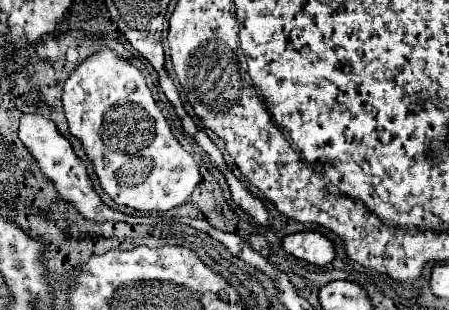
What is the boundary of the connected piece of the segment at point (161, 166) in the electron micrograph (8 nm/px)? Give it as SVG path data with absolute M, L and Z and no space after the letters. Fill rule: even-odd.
M100 50L92 54L66 80L62 106L68 120L68 132L82 142L102 190L116 204L142 212L166 212L190 198L194 186L200 182L198 164L172 136L164 114L156 106L152 92L148 90L142 72L136 66L118 58L112 50Z

